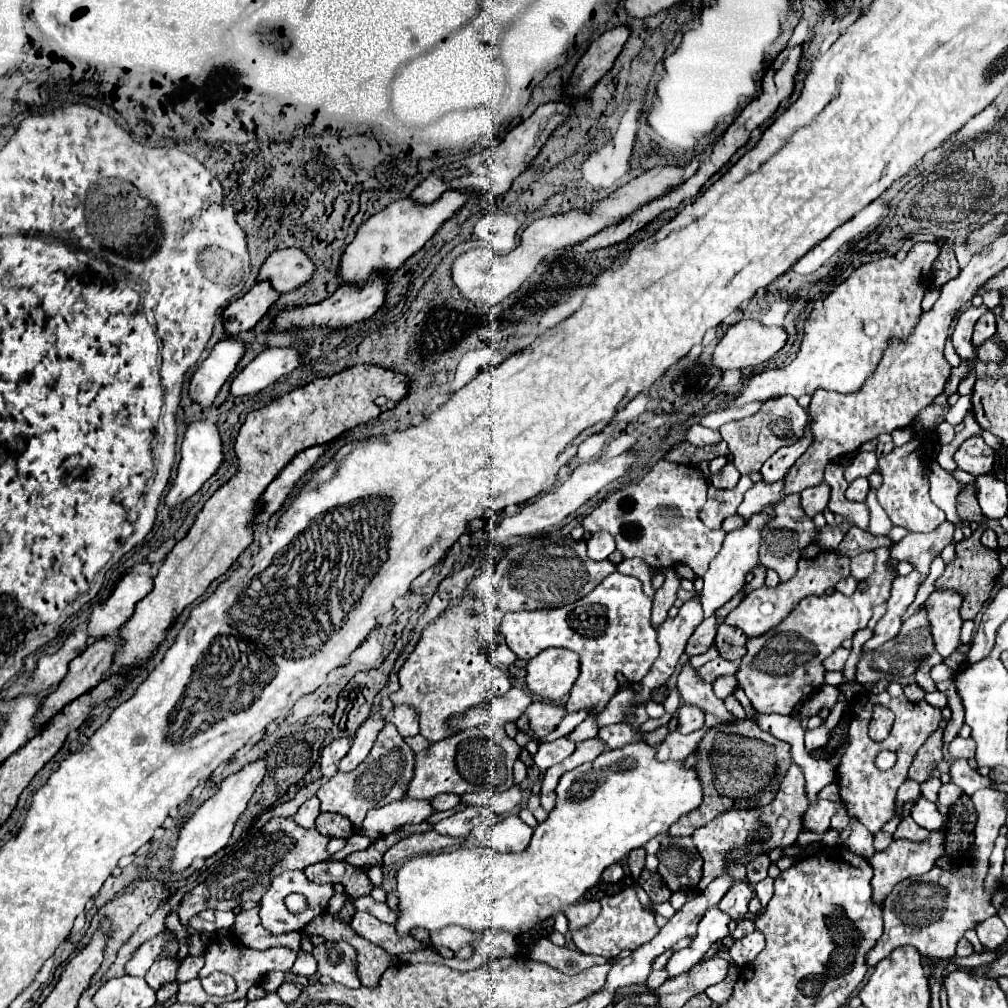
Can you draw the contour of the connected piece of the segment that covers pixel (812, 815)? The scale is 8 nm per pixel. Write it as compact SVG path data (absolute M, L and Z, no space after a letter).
M820 799L816 805L808 807L808 813L804 815L804 829L824 833L830 827L830 819L836 813L836 803Z

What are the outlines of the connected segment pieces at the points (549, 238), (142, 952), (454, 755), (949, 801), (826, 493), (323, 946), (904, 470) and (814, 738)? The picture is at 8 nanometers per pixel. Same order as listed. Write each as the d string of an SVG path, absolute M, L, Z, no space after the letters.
M698 157L694 161L680 161L678 165L654 167L650 171L642 173L640 177L632 179L628 185L620 187L608 199L602 199L600 203L592 205L590 211L574 209L574 211L568 211L568 213L562 213L562 215L536 219L534 223L530 223L524 229L520 245L514 251L510 251L508 255L496 255L490 249L472 249L472 251L460 255L454 261L454 265L452 265L452 281L454 281L454 285L460 291L460 295L466 301L484 303L488 307L494 307L504 297L514 293L534 273L536 265L548 253L572 247L576 243L588 239L590 235L596 235L600 229L604 229L604 225L614 225L614 221L622 221L624 217L628 217L628 213L632 213L632 209L636 209L644 201L654 201L656 197L664 195L668 189L676 187L680 181L686 181L688 177L692 177L692 173L700 165L700 161L702 161L702 157Z
M166 927L160 935L152 937L150 941L146 941L134 955L132 959L128 961L126 965L126 971L128 975L136 975L136 977L144 977L150 969L150 965L166 951L166 947L172 943L172 941L178 941L176 935Z
M480 725L474 729L464 729L458 731L454 737L448 737L444 741L432 743L430 749L416 753L416 769L414 769L414 779L410 781L408 797L414 799L432 799L440 793L478 793L480 789L484 791L506 791L512 787L512 765L520 755L520 747L516 745L514 739L510 739L504 731L504 727L498 725Z
M950 781L950 783L946 783L946 785L942 785L942 787L940 787L938 799L940 799L940 803L942 803L942 805L950 807L950 805L954 805L954 803L960 799L960 795L962 795L962 789Z
M820 483L816 487L810 487L810 489L804 489L802 493L802 507L804 511L814 517L818 513L822 513L828 505L828 499L830 499L830 487L826 483Z
M324 941L314 947L314 959L318 961L318 973L328 975L334 983L346 987L358 987L356 975L356 951L346 941Z
M916 421L912 423L912 431L914 431L912 441L908 441L902 447L894 447L892 453L888 453L886 457L882 457L878 461L882 477L884 477L884 485L876 491L876 497L882 497L882 507L894 525L906 527L912 533L928 533L928 531L936 529L946 519L944 511L938 509L930 501L928 473L926 473L926 467L922 461L922 447L934 437L934 431L926 431Z
M826 717L826 721L818 727L818 729L812 729L812 731L806 731L806 749L808 753L826 745L828 737L830 737L830 731L836 727L838 719L836 717Z

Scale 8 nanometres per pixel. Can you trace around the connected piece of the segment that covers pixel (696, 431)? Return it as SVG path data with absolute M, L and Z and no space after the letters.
M702 425L690 427L686 431L686 437L688 437L688 443L692 443L696 447L714 445L714 443L720 443L722 441L722 435L716 429L708 429L708 427L702 427Z

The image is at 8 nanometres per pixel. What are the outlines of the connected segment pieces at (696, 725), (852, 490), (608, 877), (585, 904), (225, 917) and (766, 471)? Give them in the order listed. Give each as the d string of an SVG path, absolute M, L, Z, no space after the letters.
M682 705L678 711L678 731L680 733L692 733L704 727L704 711L700 707Z
M856 479L848 485L846 489L846 499L850 501L864 501L866 495L870 491L870 485L868 485L868 479Z
M616 863L616 865L610 865L606 871L604 871L604 881L606 883L618 883L620 879L624 877L624 869L622 869L622 865L620 863Z
M576 901L564 911L564 915L570 921L570 929L582 929L592 919L596 919L598 913L600 913L598 901Z
M214 909L214 925L218 927L218 929L230 929L232 927L232 923L234 923L234 913L232 911L218 911L218 909Z
M806 431L806 435L796 443L796 445L790 445L790 447L784 447L784 449L778 449L762 467L762 477L764 481L778 481L780 477L786 477L786 473L790 471L790 467L798 461L798 457L810 447L810 431Z

